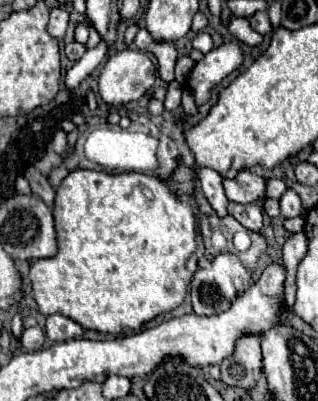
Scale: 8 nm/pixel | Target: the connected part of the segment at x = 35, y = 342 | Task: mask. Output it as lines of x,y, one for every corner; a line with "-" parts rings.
33,326
33,328
27,328
21,336
21,344
25,350
33,352
33,350
41,350
43,344
45,344
45,332
39,328
39,326

